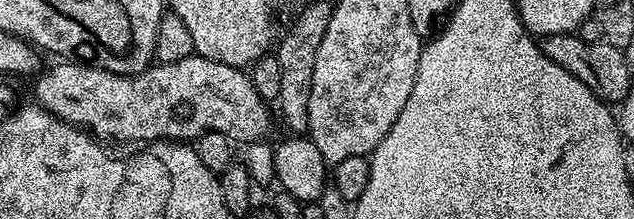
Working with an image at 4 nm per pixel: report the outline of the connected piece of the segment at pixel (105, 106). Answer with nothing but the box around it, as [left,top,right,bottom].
[35,53,272,145]

